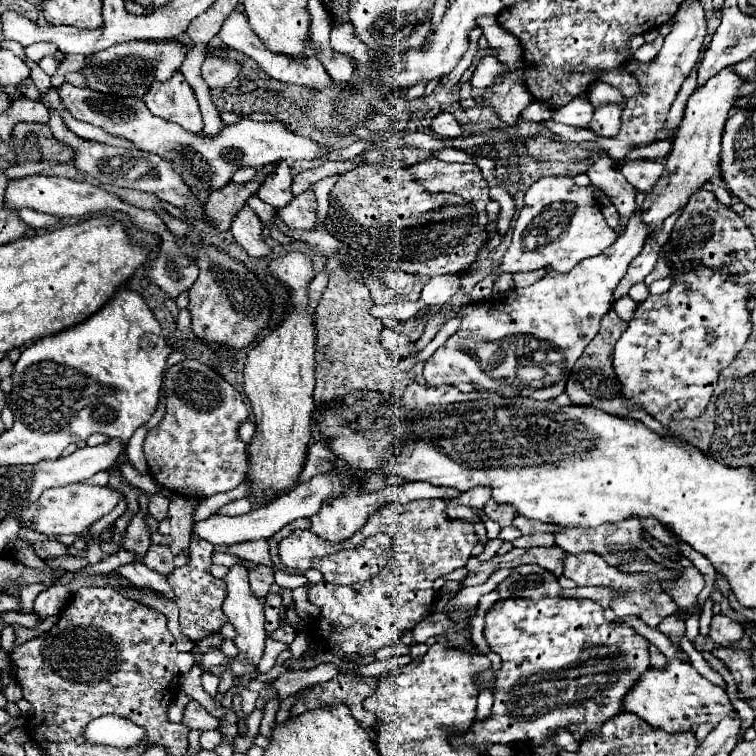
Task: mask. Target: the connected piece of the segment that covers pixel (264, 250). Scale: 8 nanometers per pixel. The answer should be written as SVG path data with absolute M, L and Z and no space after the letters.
M244 204L244 208L240 208L240 212L234 216L232 228L230 228L236 242L240 246L244 246L244 250L250 256L258 256L258 258L262 258L270 252L270 248L262 240L262 230L264 230L264 226L262 226L258 214L248 204Z

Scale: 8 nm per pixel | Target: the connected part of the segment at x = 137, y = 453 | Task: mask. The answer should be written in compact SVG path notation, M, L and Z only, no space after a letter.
M140 426L136 430L136 434L130 438L130 444L128 444L128 450L126 450L126 456L130 458L130 462L136 466L136 470L146 476L148 474L148 468L146 468L146 460L144 460L144 454L142 454L142 442L144 442L144 436L146 436L146 428Z

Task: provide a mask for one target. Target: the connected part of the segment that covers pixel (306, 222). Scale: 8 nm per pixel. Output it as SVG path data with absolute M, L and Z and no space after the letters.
M312 190L292 198L292 204L278 210L278 218L290 230L312 230L316 226L316 196Z

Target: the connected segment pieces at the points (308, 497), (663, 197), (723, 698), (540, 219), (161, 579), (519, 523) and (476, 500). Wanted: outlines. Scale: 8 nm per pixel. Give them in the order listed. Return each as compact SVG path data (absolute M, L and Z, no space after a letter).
M336 472L318 474L310 482L294 486L290 492L282 494L280 498L276 498L274 502L270 502L268 506L254 508L246 516L234 516L234 518L230 518L230 516L224 516L224 514L214 514L214 516L210 516L206 520L194 522L192 534L200 536L202 540L208 540L214 546L222 546L222 544L228 546L228 544L236 544L236 542L244 542L244 540L258 540L258 538L270 540L282 526L286 526L288 522L292 522L296 518L308 518L308 516L312 516L314 512L320 510L320 506L322 506L324 500L328 500L330 496L336 496L340 492L338 478L340 476L336 476Z
M734 66L724 68L724 72L718 72L716 76L712 76L708 84L696 88L688 98L682 126L676 132L676 138L672 142L672 152L668 154L668 160L666 160L666 170L642 206L642 212L644 212L642 220L652 230L658 230L666 216L684 208L688 198L718 172L724 124L728 120L728 112L736 104L736 94L742 88L742 84L744 84L744 78L734 72Z
M670 658L664 668L654 668L650 666L644 676L630 688L630 692L624 696L624 708L628 712L634 712L654 728L664 728L666 732L682 732L682 730L692 730L694 726L702 722L712 722L714 726L726 718L734 716L734 708L728 700L728 694L702 678L692 664L682 662L678 658Z
M568 176L540 178L524 196L524 206L516 220L512 242L502 256L500 272L530 272L536 268L570 272L580 260L598 256L614 244L616 234L606 224L602 208L596 202L592 188L580 188Z
M130 562L130 564L124 564L118 568L118 572L130 580L130 584L138 586L138 588L150 588L150 590L156 590L168 598L174 600L174 594L172 594L172 588L166 580L166 576L160 576L160 572L148 568L146 564L142 562Z
M514 518L512 526L520 530L520 534L532 534L532 532L556 532L556 524L546 524L540 520L528 520L528 518Z
M484 486L466 490L466 492L460 492L454 498L448 498L448 502L452 502L452 504L464 504L464 506L470 506L470 508L484 508L484 504L488 500L490 500L490 488L484 488Z

